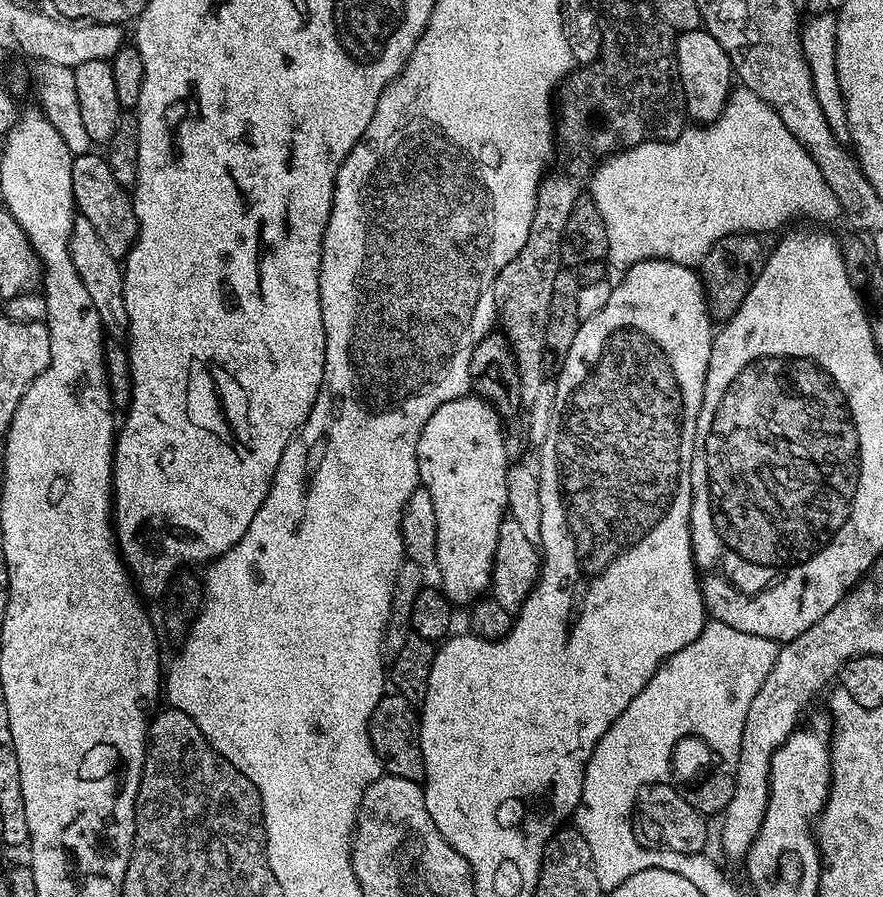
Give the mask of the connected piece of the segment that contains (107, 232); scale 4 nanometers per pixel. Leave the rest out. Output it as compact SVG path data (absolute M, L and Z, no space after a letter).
M91 150L72 161L72 193L76 199L76 212L82 217L83 223L85 220L92 227L96 235L93 237L106 246L112 256L123 258L136 242L140 223L134 214L129 189L120 185L118 178L114 178L114 170L110 170L107 159L95 154Z

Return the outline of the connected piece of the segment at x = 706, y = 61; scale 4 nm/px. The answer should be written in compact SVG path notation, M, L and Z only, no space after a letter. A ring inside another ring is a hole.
M703 27L679 33L676 38L676 65L686 98L689 121L703 126L711 120L717 120L734 87L732 63L726 50L718 46L718 38L711 36Z

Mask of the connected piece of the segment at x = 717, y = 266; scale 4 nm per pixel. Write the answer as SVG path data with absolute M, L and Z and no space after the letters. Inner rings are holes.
M735 232L719 240L699 265L700 279L704 281L704 297L708 311L716 322L726 322L742 306L746 294L754 286L758 274L764 269L766 248L760 245L761 237L751 232Z

